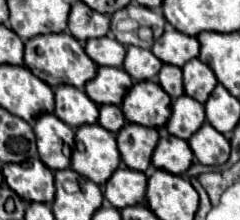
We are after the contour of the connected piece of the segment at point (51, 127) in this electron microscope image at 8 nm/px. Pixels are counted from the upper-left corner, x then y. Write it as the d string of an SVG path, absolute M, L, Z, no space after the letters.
M45 113L37 119L33 131L37 135L39 157L51 171L71 167L75 131L67 123L61 123L55 115Z

